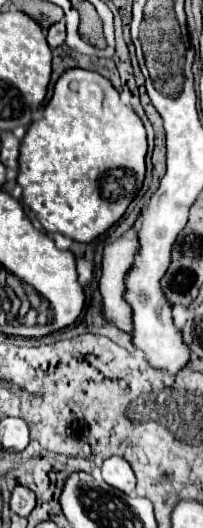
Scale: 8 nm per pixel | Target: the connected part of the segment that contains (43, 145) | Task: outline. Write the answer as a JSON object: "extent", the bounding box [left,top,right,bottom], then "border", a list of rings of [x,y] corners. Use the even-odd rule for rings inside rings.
{"extent":[18,69,146,243],"border":[[[68,69],[60,75],[60,79],[56,81],[54,85],[54,93],[52,93],[52,99],[48,101],[48,105],[44,107],[44,113],[42,113],[42,119],[30,123],[22,143],[20,143],[20,157],[18,157],[18,163],[20,163],[20,171],[18,171],[18,185],[22,187],[22,203],[28,205],[32,209],[32,213],[38,217],[38,221],[42,223],[42,227],[48,231],[48,233],[62,233],[64,237],[70,237],[74,241],[80,241],[80,243],[90,243],[92,239],[96,239],[98,235],[102,235],[108,227],[112,227],[126,211],[126,207],[130,205],[130,201],[134,199],[136,191],[142,187],[142,181],[144,181],[144,171],[146,171],[146,165],[144,165],[144,157],[146,157],[146,131],[144,131],[144,125],[140,121],[140,117],[132,111],[132,107],[124,105],[118,97],[118,91],[110,85],[108,79],[104,79],[102,75],[94,73],[94,71],[86,71],[86,69]]]}

